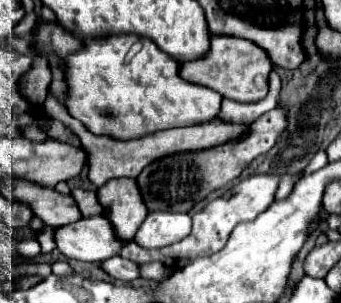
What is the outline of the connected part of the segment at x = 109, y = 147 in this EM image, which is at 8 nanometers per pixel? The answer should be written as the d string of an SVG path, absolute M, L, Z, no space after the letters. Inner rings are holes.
M47 93L47 99L45 99L43 107L45 107L47 115L57 117L59 121L63 121L81 139L81 145L87 147L89 181L95 187L103 187L113 177L131 177L131 179L135 179L139 175L139 171L143 171L143 167L147 167L147 163L153 163L155 159L159 159L163 155L171 155L175 151L191 151L191 149L199 149L199 147L215 147L215 145L225 143L227 139L235 139L235 137L239 137L247 131L247 127L243 127L243 125L223 123L221 119L213 119L213 121L207 121L203 125L191 125L191 127L181 127L181 129L171 129L171 131L157 131L155 135L147 135L147 137L141 137L141 139L117 141L117 139L109 139L109 137L91 135L83 127L83 123L79 123L77 119L71 119L71 115L67 115L65 105L61 105L61 101L57 101L57 97L53 97L51 93Z

